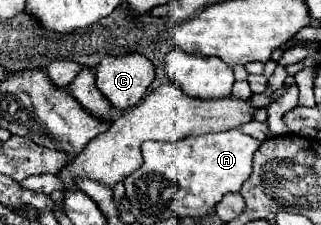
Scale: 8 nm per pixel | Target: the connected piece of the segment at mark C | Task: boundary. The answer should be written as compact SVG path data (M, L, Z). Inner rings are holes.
M138 53L104 57L96 67L96 87L118 111L138 105L152 79L154 65Z

